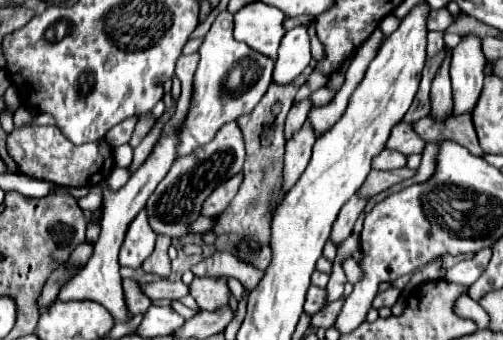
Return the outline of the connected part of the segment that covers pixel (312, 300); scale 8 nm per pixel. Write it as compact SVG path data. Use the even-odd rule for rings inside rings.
M311 285L309 293L307 293L307 301L305 301L305 311L309 315L313 315L313 313L317 313L325 305L325 301L327 301L327 291Z

